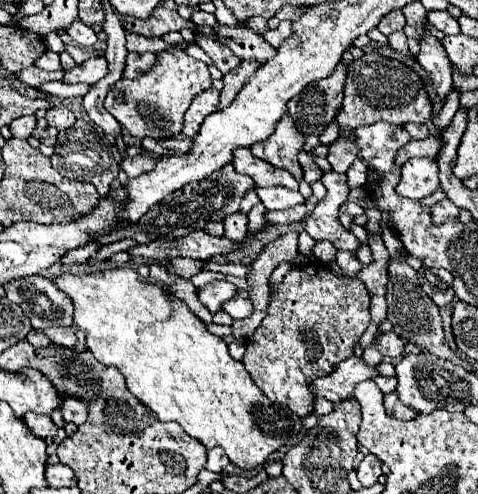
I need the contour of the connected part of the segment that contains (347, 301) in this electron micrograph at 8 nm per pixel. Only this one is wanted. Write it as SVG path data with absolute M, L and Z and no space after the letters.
M310 260L292 268L278 284L270 298L268 316L248 338L242 364L272 402L288 406L302 418L312 412L314 404L308 384L354 356L354 348L368 324L370 292L364 282L334 276L322 262Z

